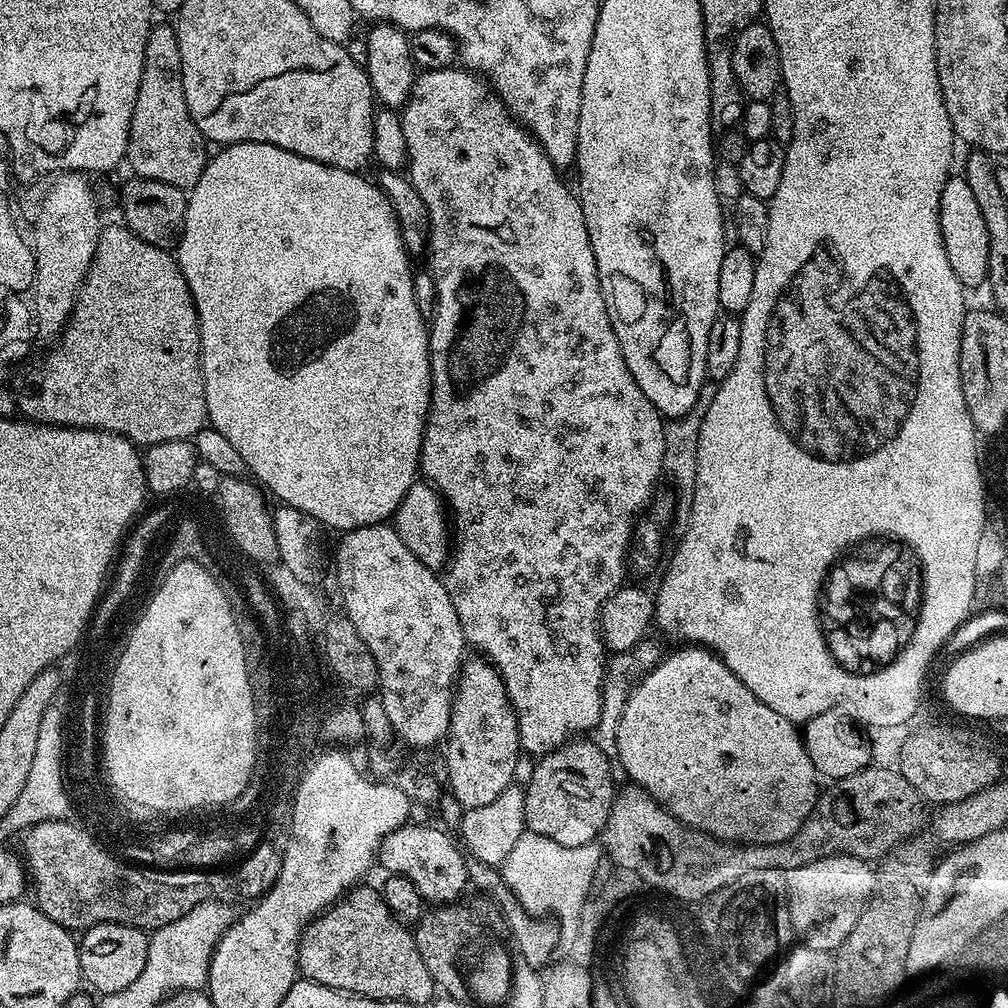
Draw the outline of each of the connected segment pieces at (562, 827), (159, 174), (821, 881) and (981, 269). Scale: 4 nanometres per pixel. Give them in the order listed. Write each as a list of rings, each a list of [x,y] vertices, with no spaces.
[[[572,738],[559,747],[543,753],[540,760],[532,768],[532,777],[524,791],[524,823],[533,832],[546,836],[559,844],[578,846],[591,844],[601,835],[601,829],[608,817],[614,797],[612,788],[612,768],[608,765],[608,756],[596,744],[584,740],[588,738]]]
[[[157,23],[152,29],[152,33],[148,35],[148,45],[146,46],[146,54],[144,55],[144,69],[142,70],[142,82],[138,90],[138,98],[134,106],[134,114],[130,118],[130,134],[128,135],[128,154],[126,157],[127,163],[132,163],[133,173],[136,176],[145,176],[151,180],[158,182],[166,182],[170,186],[178,186],[185,190],[190,190],[198,182],[198,178],[202,178],[204,167],[207,166],[210,159],[210,152],[207,152],[206,141],[201,132],[196,128],[195,122],[190,118],[190,110],[186,106],[186,94],[182,90],[182,54],[178,50],[178,38],[176,37],[176,29],[171,23]]]
[[[836,855],[822,857],[821,860],[792,870],[788,876],[788,909],[795,935],[814,950],[832,954],[843,948],[846,940],[850,938],[850,932],[854,930],[862,910],[877,891],[878,885],[876,885],[876,876],[872,873],[872,868],[873,865],[867,860]]]
[[[953,175],[944,183],[940,195],[940,229],[946,246],[946,258],[950,258],[950,270],[954,270],[958,282],[968,290],[979,284],[981,287],[988,279],[990,246],[982,210],[978,210],[978,201],[974,199],[970,186],[966,186],[963,175]]]

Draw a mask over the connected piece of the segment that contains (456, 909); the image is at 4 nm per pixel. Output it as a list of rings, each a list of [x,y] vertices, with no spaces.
[[[480,900],[472,904],[458,902],[451,905],[436,906],[423,911],[415,921],[412,937],[418,946],[418,954],[422,954],[422,963],[430,970],[430,978],[437,989],[440,988],[445,997],[464,998],[469,995],[465,973],[460,973],[456,963],[460,955],[483,934],[494,910],[489,901]]]

